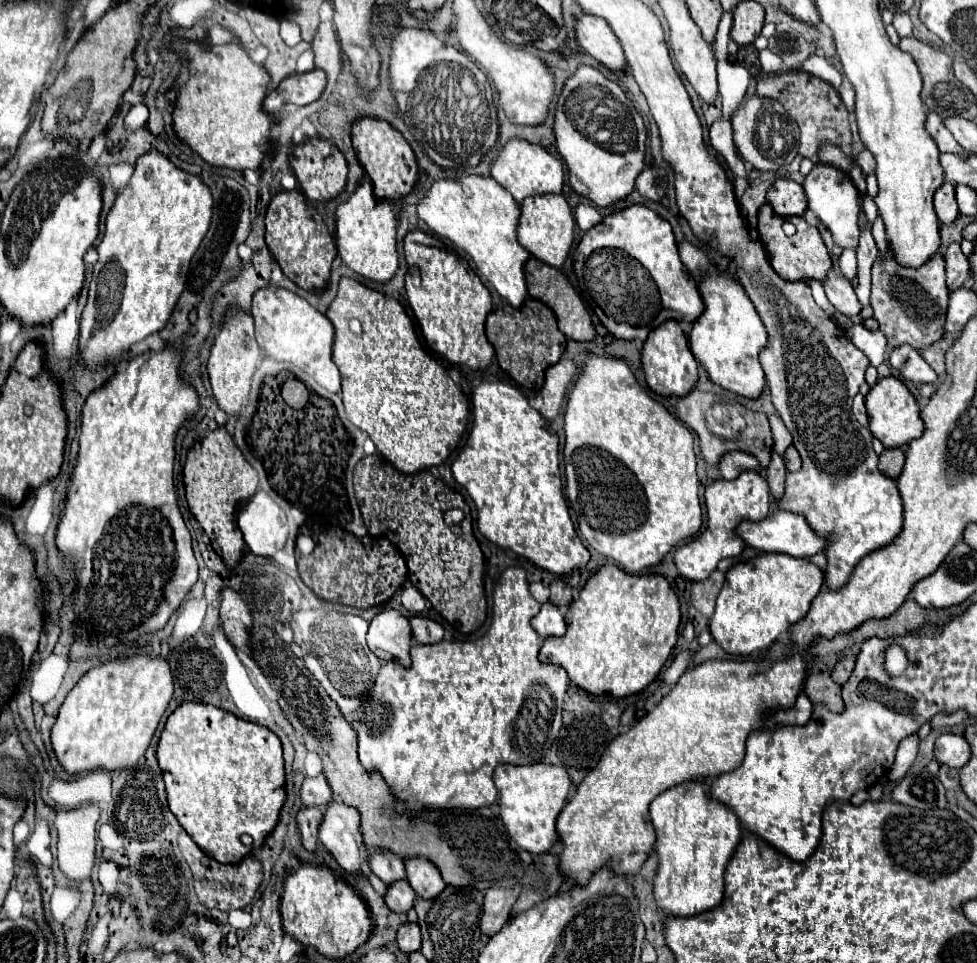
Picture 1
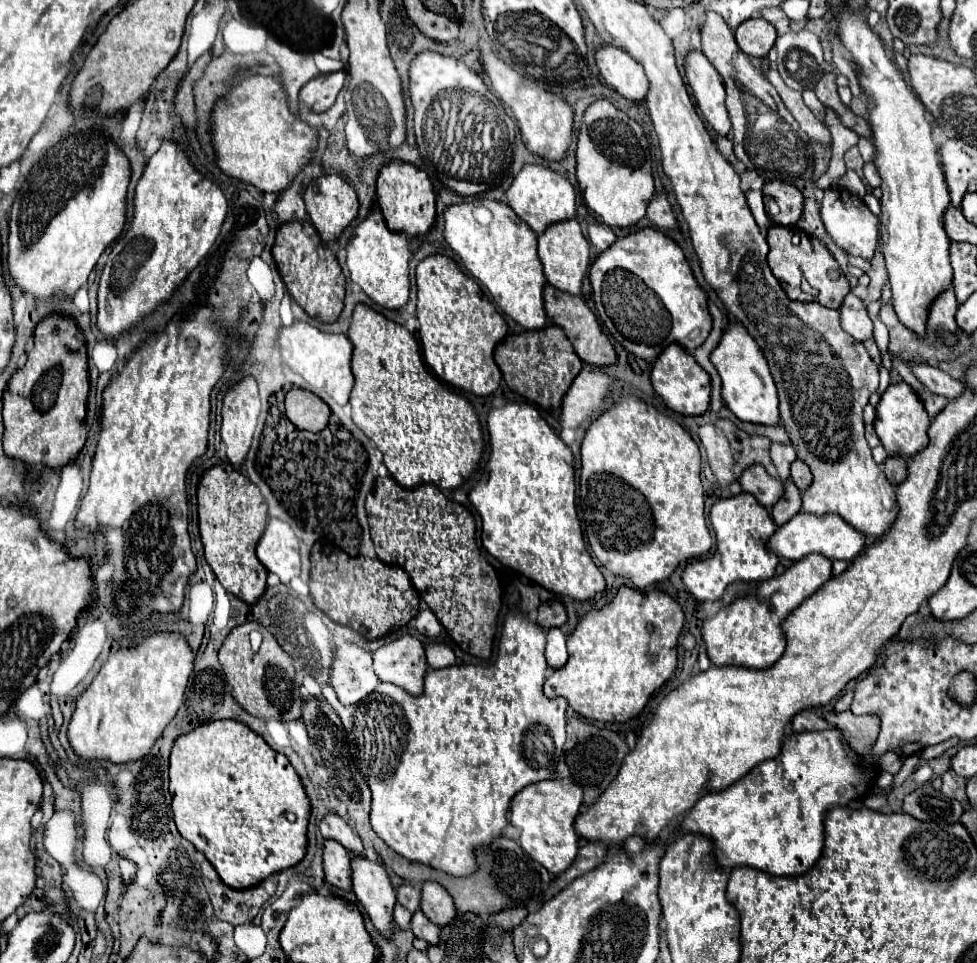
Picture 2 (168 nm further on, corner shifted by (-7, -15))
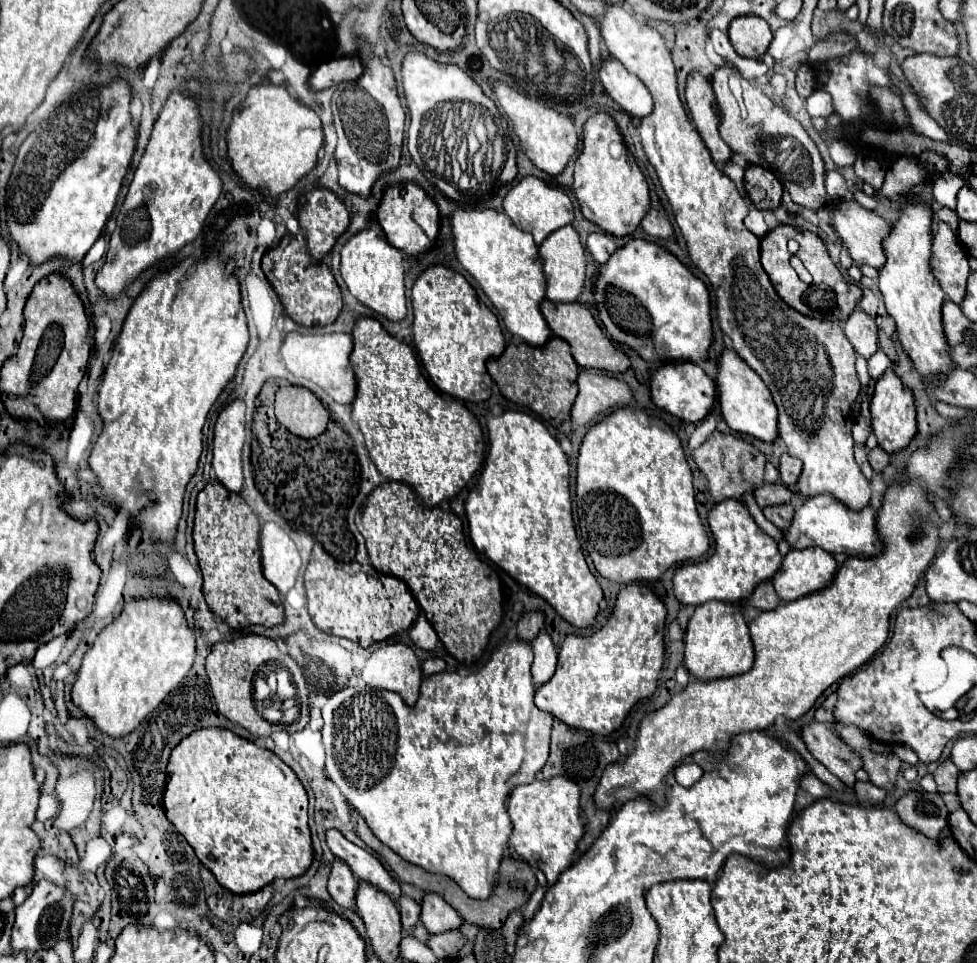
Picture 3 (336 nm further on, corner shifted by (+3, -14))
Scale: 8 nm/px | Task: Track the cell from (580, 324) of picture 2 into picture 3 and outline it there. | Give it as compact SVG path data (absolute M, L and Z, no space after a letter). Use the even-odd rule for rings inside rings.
M547 298L541 302L541 312L549 324L549 328L553 330L555 336L563 338L565 342L569 342L571 346L571 354L575 358L575 362L581 368L593 368L593 370L607 370L607 372L625 372L629 368L629 358L617 350L611 340L607 340L607 336L601 332L601 328L597 326L595 318L591 316L591 312L579 304L579 302L549 302Z

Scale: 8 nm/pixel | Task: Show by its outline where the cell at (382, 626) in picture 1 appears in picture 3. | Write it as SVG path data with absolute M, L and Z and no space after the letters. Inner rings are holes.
M391 642L369 656L363 668L363 680L367 686L401 694L401 698L413 706L419 698L423 670L415 652L407 644Z

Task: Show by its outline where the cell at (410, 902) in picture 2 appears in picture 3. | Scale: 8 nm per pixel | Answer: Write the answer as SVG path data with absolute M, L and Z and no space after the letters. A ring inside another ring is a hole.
M403 894L401 900L397 900L397 908L399 908L399 914L401 914L401 922L403 922L403 928L405 928L405 934L411 934L411 928L419 922L419 914L421 914L421 906Z

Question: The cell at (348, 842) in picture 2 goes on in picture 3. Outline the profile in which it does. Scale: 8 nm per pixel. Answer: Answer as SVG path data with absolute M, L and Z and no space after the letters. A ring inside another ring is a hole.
M327 830L325 842L331 848L331 852L353 870L353 874L359 880L365 880L365 882L377 886L379 890L387 892L393 900L397 900L401 896L399 884L389 876L389 872L383 868L383 864L373 854L355 846L353 842L349 842L339 830Z

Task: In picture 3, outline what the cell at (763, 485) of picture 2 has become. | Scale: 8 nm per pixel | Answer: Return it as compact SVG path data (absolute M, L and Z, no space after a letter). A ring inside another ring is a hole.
M763 484L757 490L753 490L753 496L761 508L765 506L775 506L775 504L785 504L791 500L791 490L785 488L783 484Z

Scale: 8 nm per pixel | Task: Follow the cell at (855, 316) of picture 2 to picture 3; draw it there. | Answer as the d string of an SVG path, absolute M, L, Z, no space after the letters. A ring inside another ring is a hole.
M855 308L853 314L849 314L849 318L843 322L843 332L853 344L855 352L863 358L871 358L871 354L877 350L877 326L861 308Z

